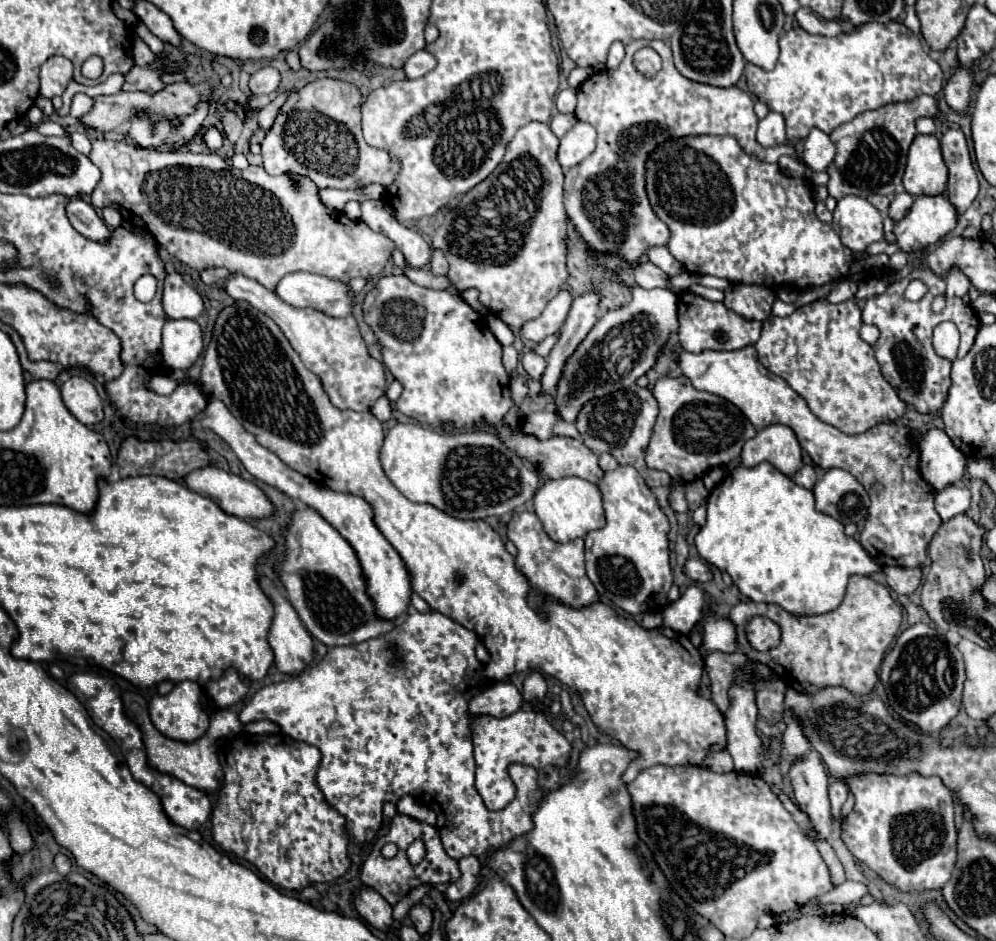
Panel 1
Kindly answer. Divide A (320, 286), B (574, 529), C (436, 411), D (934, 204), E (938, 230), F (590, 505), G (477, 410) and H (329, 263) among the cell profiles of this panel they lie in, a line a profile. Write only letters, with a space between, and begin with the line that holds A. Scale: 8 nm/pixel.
A
B F
C G
D E
H

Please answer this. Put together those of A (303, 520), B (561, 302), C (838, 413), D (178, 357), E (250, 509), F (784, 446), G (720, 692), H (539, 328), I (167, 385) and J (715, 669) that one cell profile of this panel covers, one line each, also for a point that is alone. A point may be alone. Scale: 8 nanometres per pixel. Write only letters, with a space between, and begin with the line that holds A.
A
B H
C
D
E
F
G J
I

